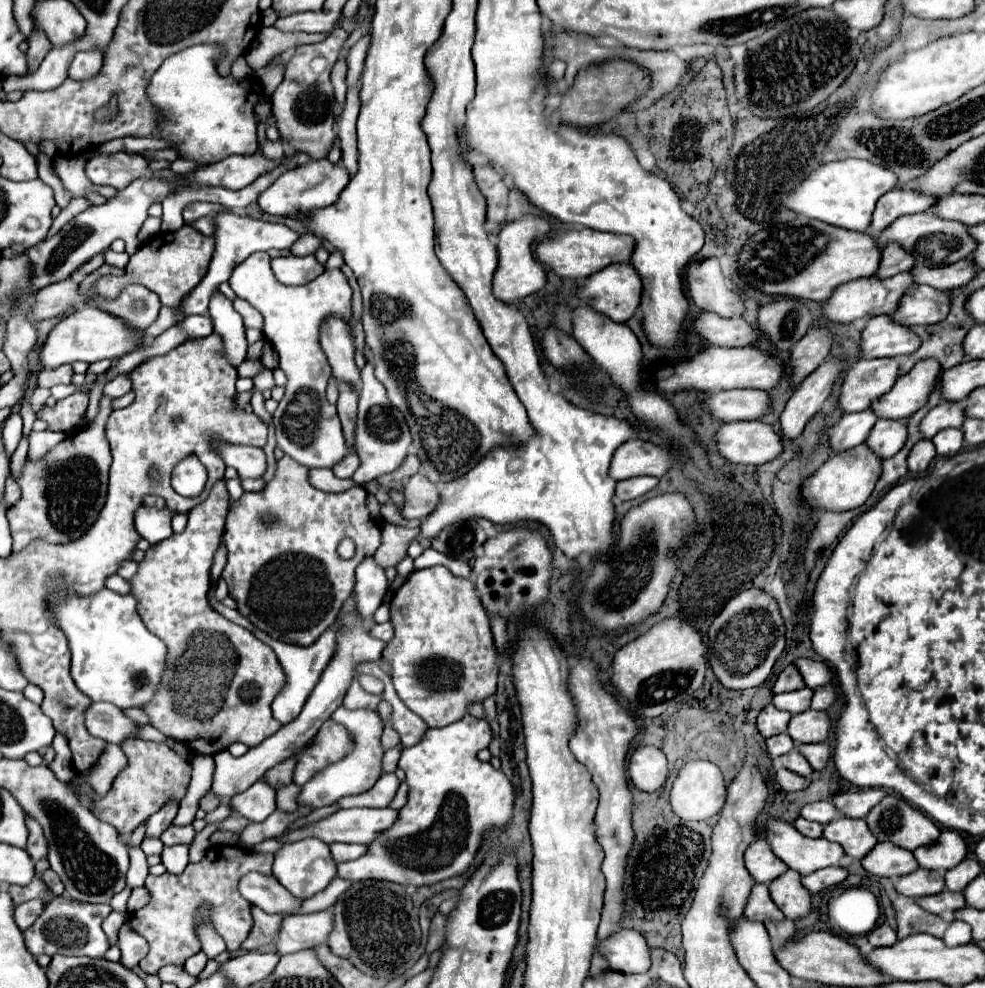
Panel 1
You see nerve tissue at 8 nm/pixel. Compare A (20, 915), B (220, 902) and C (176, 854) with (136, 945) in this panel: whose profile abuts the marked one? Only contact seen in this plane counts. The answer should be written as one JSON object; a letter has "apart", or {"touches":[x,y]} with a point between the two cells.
{"A":"apart","B":{"touches":[137,932]},"C":"apart"}

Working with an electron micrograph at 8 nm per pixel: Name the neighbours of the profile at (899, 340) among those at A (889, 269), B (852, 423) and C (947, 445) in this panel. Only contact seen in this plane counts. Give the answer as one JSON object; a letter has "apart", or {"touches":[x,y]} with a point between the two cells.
{"A":"apart","B":"apart","C":"apart"}

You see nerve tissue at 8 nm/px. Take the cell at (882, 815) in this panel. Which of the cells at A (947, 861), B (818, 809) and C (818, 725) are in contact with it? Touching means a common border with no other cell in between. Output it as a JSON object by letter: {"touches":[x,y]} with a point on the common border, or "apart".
{"A":{"touches":[929,844]},"B":"apart","C":"apart"}

